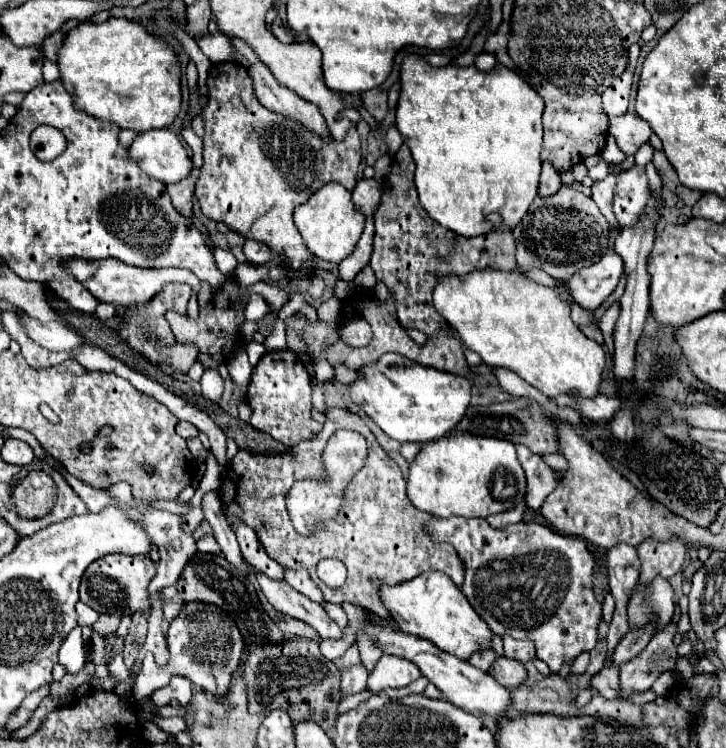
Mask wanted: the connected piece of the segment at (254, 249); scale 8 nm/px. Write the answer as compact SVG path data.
M246 240L246 244L244 244L244 254L246 254L246 260L248 260L248 262L258 264L258 266L268 264L270 258L272 258L272 250L270 250L266 244L258 242L258 240Z

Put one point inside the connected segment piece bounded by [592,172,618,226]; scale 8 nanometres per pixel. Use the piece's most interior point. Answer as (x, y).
(602, 192)

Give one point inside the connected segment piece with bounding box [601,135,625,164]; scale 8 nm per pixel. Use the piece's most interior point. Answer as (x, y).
(611, 153)

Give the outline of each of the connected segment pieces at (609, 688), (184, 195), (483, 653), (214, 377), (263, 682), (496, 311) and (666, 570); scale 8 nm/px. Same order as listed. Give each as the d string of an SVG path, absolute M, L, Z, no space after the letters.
M602 668L594 676L590 676L590 686L594 692L598 692L602 698L616 698L618 696L618 668Z
M193 168L188 177L184 178L180 184L172 184L168 186L168 194L172 198L174 208L184 214L190 216L192 214L192 196L194 196L194 182L200 175L200 169Z
M488 648L488 650L478 650L476 654L472 654L468 662L472 666L476 666L476 668L480 668L480 670L486 672L490 668L490 664L494 662L494 658L496 658L496 652L492 648Z
M206 370L202 380L202 394L212 400L212 402L218 402L222 398L222 392L224 392L224 380L222 376L218 374L218 370Z
M298 638L298 640L288 640L284 644L260 648L256 650L256 654L246 658L244 676L248 682L250 710L254 714L256 712L268 714L270 710L286 708L294 722L312 720L326 732L334 728L338 704L342 700L340 670L332 660L326 660L320 654L318 642Z
M472 270L464 276L444 276L434 290L434 306L458 332L464 346L478 352L488 366L502 366L516 372L548 398L554 398L556 394L568 390L578 390L584 398L592 398L598 394L600 376L606 362L604 350L570 320L568 306L564 306L564 302L560 302L560 298L552 294L552 288L540 286L520 276L516 270Z
M646 538L638 546L638 558L640 558L640 580L650 582L654 576L670 578L674 576L684 562L686 546L678 540L666 540L656 542L654 538Z

